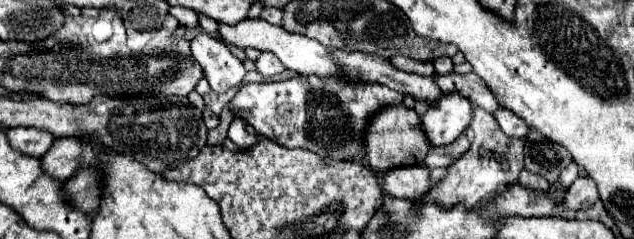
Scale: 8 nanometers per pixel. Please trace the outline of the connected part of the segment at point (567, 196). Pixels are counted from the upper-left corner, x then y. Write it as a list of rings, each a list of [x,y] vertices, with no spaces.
[[[577,178],[563,194],[561,206],[565,210],[579,210],[579,208],[589,208],[599,200],[597,186],[591,178]]]

